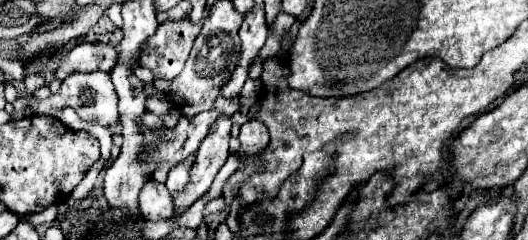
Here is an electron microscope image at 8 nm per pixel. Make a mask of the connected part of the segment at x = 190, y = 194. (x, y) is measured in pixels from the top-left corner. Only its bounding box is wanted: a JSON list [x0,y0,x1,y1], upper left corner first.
[172,116,230,212]

